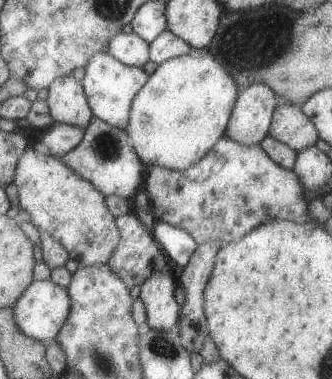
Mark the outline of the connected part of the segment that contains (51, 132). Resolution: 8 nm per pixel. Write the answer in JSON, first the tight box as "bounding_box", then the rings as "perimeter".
{"bounding_box":[39,122,86,157],"perimeter":[[[54,122],[40,136],[39,143],[47,146],[48,155],[61,157],[80,144],[84,131],[86,130],[74,125]]]}

